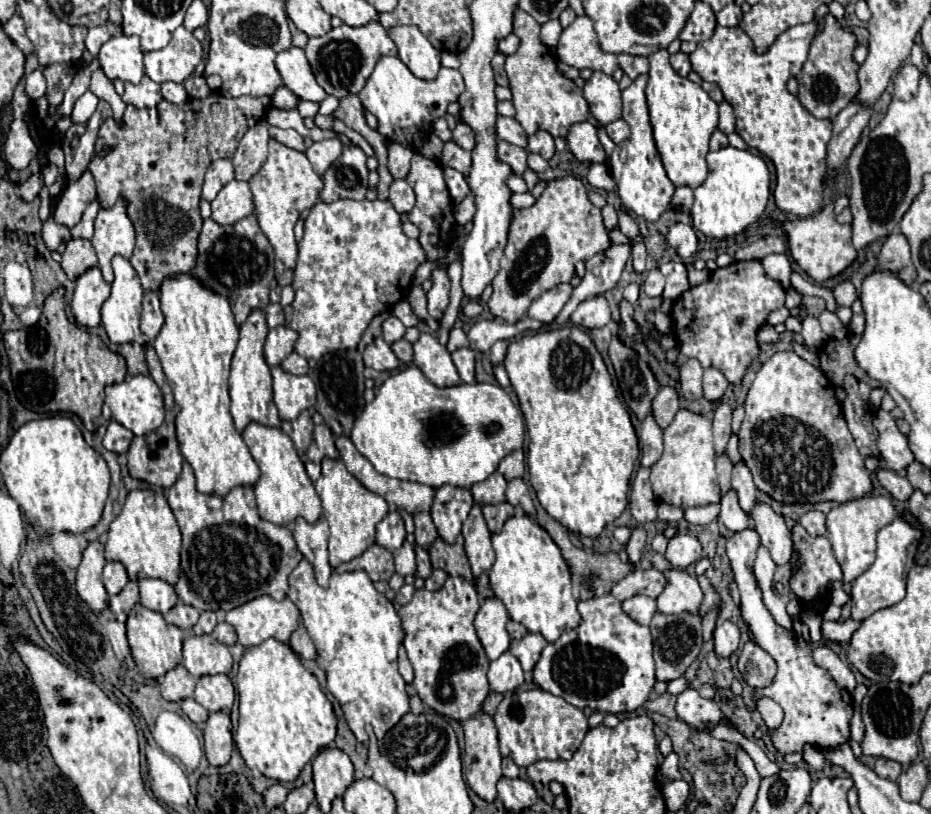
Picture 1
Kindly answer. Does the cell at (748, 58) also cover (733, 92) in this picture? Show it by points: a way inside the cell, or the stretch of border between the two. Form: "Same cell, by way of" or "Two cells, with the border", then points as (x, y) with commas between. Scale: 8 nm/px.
Same cell, by way of (741, 77), (732, 88)

